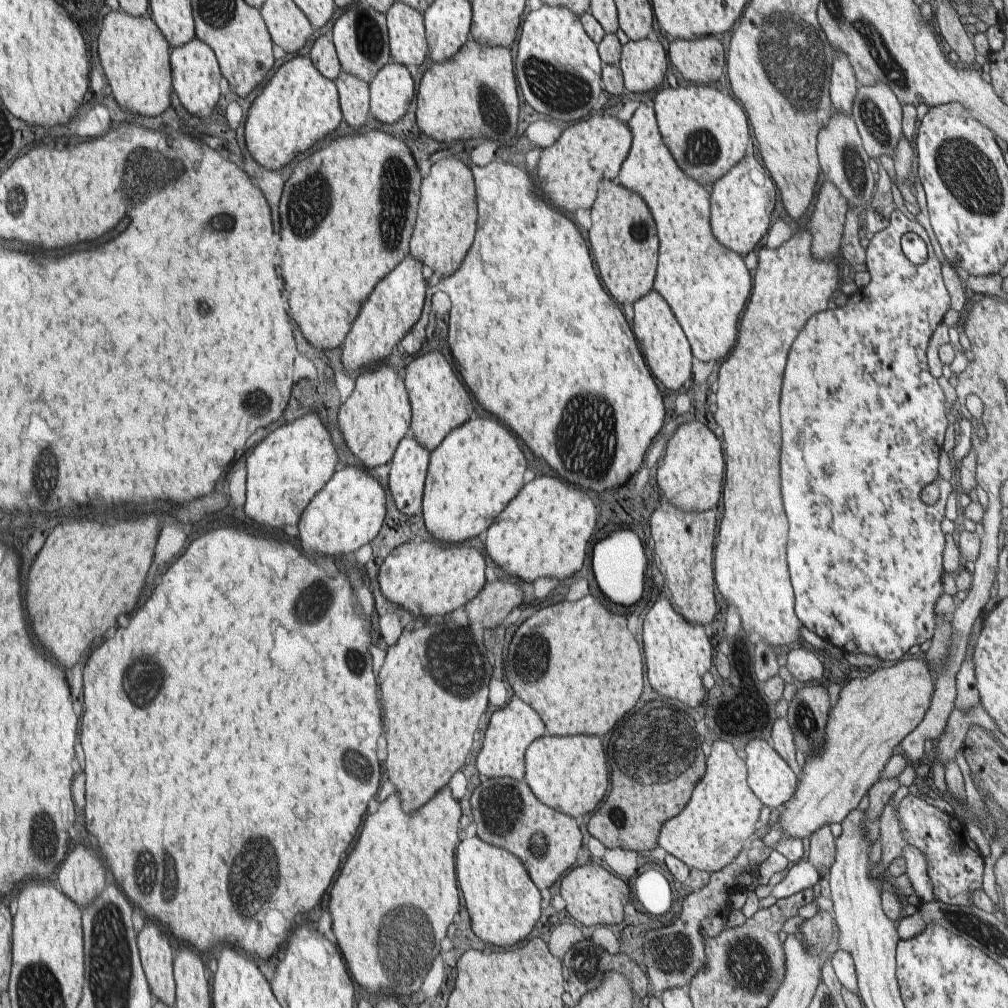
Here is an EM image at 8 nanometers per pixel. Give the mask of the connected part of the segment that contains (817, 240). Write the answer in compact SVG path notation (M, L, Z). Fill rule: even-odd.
M825 181L818 192L818 202L815 204L812 218L806 226L813 237L813 257L840 260L841 239L849 208L847 199L838 188Z

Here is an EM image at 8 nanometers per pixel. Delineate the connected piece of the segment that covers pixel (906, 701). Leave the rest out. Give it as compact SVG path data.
M912 658L888 668L880 667L866 678L854 677L841 683L840 698L830 708L826 736L824 736L824 750L814 758L810 756L806 760L802 768L802 776L798 780L798 788L781 809L779 826L786 839L800 841L805 838L810 839L825 825L842 823L846 816L859 806L868 790L879 782L880 774L893 756L894 748L924 720L935 692L935 680L926 660Z

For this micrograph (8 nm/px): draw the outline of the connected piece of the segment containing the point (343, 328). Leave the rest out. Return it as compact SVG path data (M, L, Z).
M357 130L355 136L339 138L326 144L326 148L320 148L318 152L308 156L302 162L298 162L294 174L286 180L284 184L284 194L280 200L280 218L282 218L282 230L280 230L280 240L282 240L282 254L286 256L284 260L284 272L282 278L286 280L286 300L290 300L290 286L292 286L292 300L290 300L290 316L294 316L294 322L302 330L304 338L318 350L332 350L345 343L344 338L352 331L353 323L361 313L364 303L372 295L379 283L402 260L408 256L408 240L413 236L413 230L416 228L418 211L420 211L421 189L420 172L418 166L408 150L408 146L402 140L396 140L394 136L380 131Z

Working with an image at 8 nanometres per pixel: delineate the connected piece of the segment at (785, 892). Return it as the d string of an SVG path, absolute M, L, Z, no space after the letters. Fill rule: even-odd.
M801 861L788 870L786 878L774 887L771 896L781 900L796 895L812 889L816 883L820 883L821 879L818 870L809 861Z

